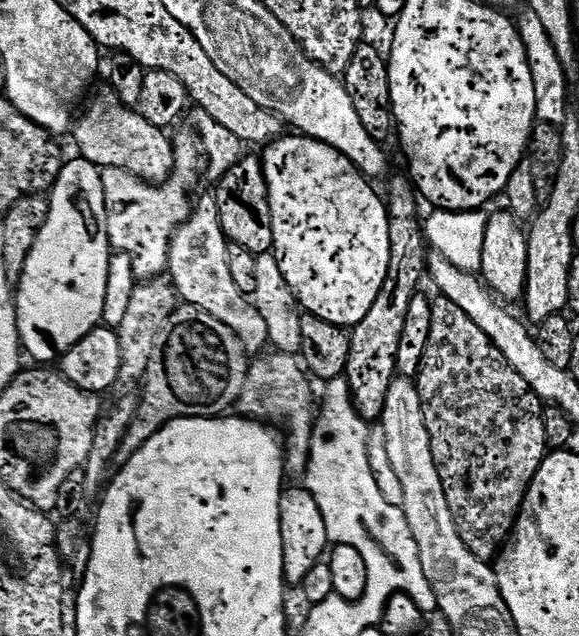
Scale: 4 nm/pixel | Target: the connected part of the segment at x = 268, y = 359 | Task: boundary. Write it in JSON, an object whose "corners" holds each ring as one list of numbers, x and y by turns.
{"corners":[[266,352,249,363,244,388,236,403,237,413,241,417,253,418,256,422,264,422,284,431,286,473,290,476,305,475,310,459,316,417,316,390,314,394,309,381,311,379,303,363,295,355]]}

